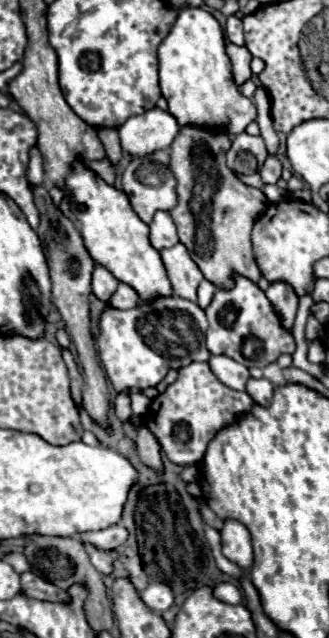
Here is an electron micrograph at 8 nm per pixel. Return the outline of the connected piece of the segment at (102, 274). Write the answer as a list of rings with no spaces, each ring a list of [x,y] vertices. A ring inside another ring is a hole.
[[[96,265],[96,267],[94,267],[94,273],[92,273],[92,293],[94,293],[100,301],[108,303],[108,299],[110,299],[112,293],[116,291],[116,287],[118,287],[118,281],[112,277],[112,273],[110,273],[106,267]]]

